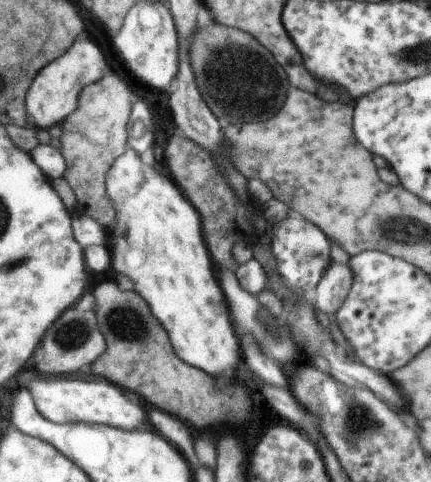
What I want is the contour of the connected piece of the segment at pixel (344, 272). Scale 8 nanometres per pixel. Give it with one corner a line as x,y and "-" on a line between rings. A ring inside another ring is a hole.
329,263
320,282
316,287
314,304
316,310
324,315
334,315
342,301
349,295
350,287
353,285
354,273
350,271
349,263

